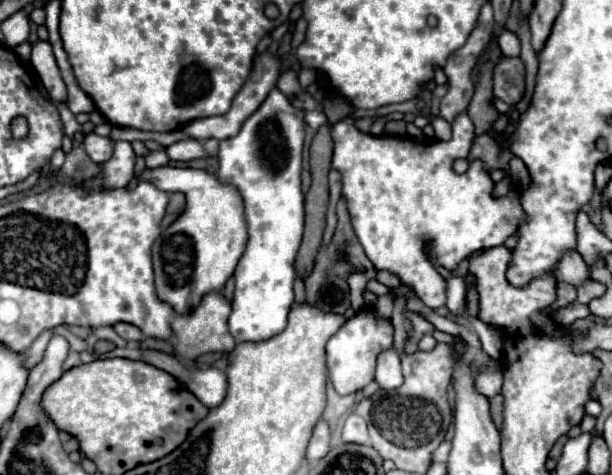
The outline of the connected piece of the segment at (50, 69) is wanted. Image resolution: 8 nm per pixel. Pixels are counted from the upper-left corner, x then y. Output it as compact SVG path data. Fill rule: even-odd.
M47 41L33 43L31 51L31 65L35 67L43 87L47 89L53 103L67 103L67 87L59 75L51 45Z

